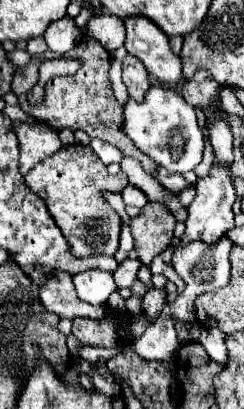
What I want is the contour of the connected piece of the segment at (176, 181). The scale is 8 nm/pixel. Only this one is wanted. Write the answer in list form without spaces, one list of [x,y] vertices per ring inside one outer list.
[[[158,168],[156,180],[158,180],[164,188],[168,188],[170,192],[174,192],[174,194],[178,194],[178,192],[182,192],[182,190],[186,190],[186,188],[192,186],[192,184],[188,184],[188,182],[184,180],[184,176],[180,176],[180,174],[170,174],[170,172],[164,170],[164,168]]]

